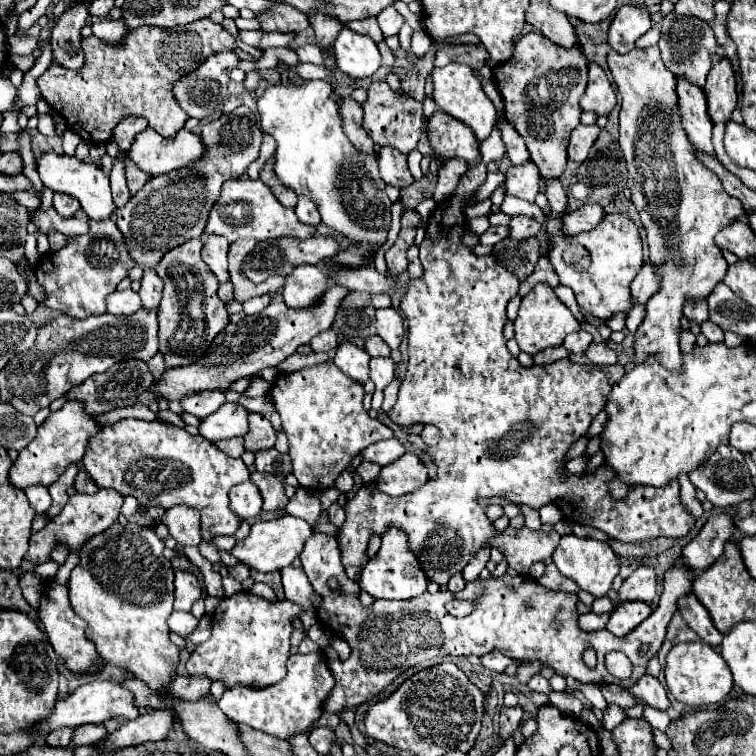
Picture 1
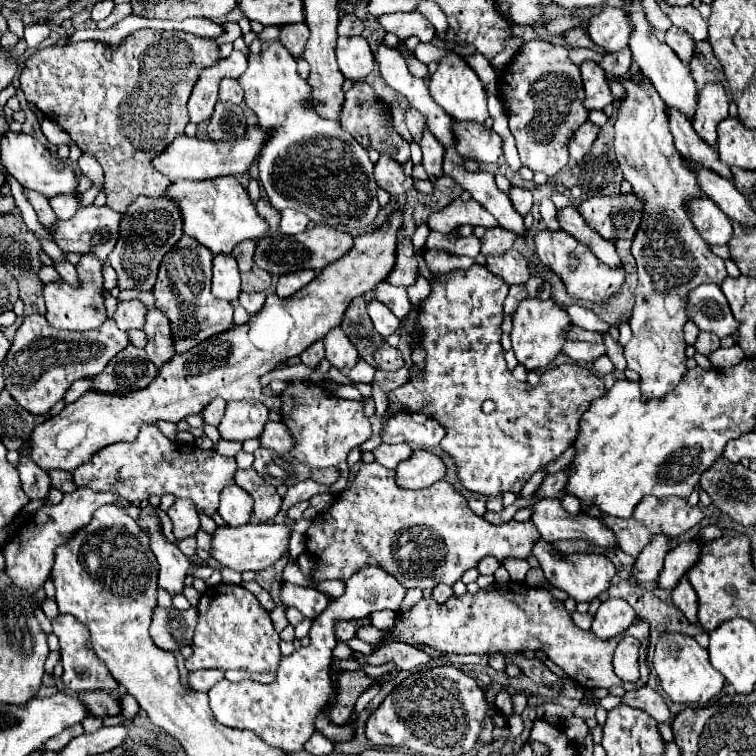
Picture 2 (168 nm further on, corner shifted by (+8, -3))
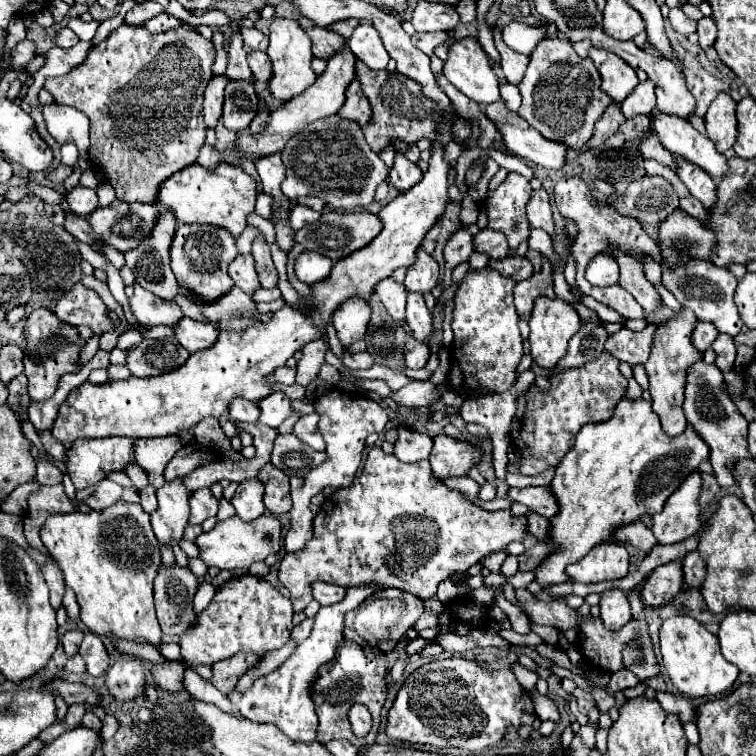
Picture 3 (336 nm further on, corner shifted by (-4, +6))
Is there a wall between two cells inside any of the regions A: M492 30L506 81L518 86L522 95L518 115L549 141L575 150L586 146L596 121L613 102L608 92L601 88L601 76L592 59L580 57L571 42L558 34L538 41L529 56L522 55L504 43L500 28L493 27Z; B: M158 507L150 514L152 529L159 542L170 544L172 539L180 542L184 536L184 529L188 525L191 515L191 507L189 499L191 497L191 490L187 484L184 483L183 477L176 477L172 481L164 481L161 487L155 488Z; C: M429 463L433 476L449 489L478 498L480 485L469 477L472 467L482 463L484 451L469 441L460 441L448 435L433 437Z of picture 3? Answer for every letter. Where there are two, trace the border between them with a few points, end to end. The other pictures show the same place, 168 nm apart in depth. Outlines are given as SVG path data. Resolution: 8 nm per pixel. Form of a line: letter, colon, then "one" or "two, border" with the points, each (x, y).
A: two, border (529, 56), (527, 67), (518, 85)
B: one
C: two, border (468, 475), (451, 476), (434, 476)

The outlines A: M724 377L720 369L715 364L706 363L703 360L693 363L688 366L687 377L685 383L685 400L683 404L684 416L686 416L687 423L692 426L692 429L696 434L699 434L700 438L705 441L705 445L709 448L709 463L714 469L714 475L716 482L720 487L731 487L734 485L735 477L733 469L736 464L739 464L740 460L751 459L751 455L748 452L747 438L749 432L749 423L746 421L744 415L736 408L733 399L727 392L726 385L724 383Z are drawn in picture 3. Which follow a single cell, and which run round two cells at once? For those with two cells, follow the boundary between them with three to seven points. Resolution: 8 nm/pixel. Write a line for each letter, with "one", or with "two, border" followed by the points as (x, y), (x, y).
A: one

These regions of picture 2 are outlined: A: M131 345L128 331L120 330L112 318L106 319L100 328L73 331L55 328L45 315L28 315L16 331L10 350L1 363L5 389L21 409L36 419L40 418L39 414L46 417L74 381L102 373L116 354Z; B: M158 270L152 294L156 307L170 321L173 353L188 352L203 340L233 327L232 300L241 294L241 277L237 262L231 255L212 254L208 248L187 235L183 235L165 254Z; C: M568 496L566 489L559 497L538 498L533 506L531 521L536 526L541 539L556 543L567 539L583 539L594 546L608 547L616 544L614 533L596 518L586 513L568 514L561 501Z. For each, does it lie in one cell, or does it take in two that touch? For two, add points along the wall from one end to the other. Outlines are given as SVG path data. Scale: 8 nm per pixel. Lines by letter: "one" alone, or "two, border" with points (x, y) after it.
A: one
B: two, border (215, 255), (212, 258), (210, 290), (214, 296), (229, 302)
C: one

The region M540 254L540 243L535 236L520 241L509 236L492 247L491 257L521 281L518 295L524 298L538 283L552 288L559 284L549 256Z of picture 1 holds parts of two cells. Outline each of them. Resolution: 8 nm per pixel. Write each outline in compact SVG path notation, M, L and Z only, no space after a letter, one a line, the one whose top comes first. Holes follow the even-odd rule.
M509 236L492 247L491 257L520 281L525 281L541 259L540 254L540 243L535 236L520 241Z
M545 254L534 266L534 271L530 274L525 281L521 281L518 288L518 295L524 298L529 291L538 283L544 283L554 288L559 284L559 277L554 270L554 266L550 263L549 256Z

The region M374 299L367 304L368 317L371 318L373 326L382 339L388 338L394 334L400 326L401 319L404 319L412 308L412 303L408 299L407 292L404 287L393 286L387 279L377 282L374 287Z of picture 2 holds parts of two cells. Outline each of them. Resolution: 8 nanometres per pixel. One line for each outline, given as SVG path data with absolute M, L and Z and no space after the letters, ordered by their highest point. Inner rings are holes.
M387 279L377 282L373 290L374 299L386 305L398 319L404 319L412 308L405 288L393 286Z
M372 299L367 304L367 313L373 322L375 330L382 339L394 334L400 326L401 319L398 319L386 305L375 299Z

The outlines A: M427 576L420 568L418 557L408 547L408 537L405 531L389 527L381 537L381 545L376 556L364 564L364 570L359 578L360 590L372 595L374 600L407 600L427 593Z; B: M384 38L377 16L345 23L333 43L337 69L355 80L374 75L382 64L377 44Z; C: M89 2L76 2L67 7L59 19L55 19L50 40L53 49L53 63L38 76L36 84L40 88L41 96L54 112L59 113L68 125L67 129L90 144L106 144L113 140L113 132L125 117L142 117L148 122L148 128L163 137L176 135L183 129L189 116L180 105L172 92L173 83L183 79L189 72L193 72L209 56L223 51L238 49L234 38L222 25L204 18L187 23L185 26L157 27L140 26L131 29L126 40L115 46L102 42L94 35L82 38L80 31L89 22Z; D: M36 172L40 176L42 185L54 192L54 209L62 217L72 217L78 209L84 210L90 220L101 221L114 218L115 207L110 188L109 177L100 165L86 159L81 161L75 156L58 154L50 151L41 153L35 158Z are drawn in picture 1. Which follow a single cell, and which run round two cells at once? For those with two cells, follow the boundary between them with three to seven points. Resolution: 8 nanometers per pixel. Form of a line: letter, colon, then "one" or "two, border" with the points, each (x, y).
A: one
B: two, border (345, 27), (347, 26), (356, 32), (365, 34), (376, 44)
C: two, border (82, 38), (80, 46), (83, 53), (83, 62), (78, 68), (67, 68), (53, 62)
D: two, border (54, 193), (69, 194), (79, 203), (81, 208)

